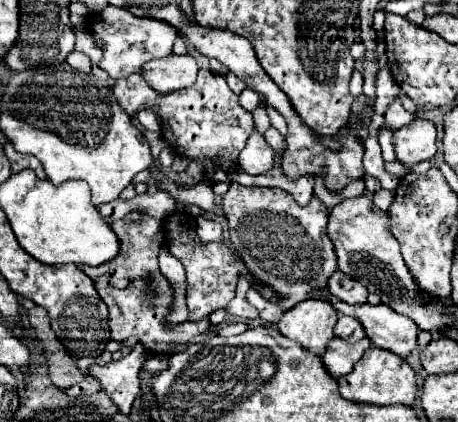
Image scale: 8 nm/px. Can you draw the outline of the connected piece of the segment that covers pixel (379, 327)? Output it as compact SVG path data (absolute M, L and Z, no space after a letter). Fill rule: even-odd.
M326 291L312 293L312 297L326 297L334 305L334 309L342 315L356 317L362 325L366 335L372 339L372 343L380 349L388 349L400 357L408 357L416 349L416 325L408 321L408 317L400 317L392 307L380 303L380 305L346 305L342 301L336 301Z

